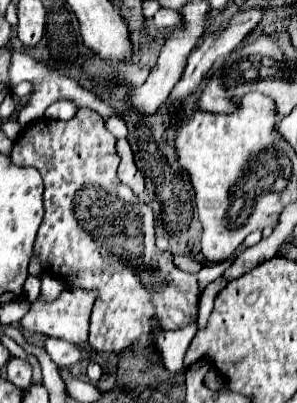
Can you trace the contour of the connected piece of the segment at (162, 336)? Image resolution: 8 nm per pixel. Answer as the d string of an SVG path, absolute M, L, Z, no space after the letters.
M189 323L187 327L183 329L177 329L177 331L161 331L157 337L155 337L155 345L159 347L159 353L163 353L163 359L165 359L165 367L169 373L183 373L185 369L185 353L193 341L197 333L197 325L195 323Z

